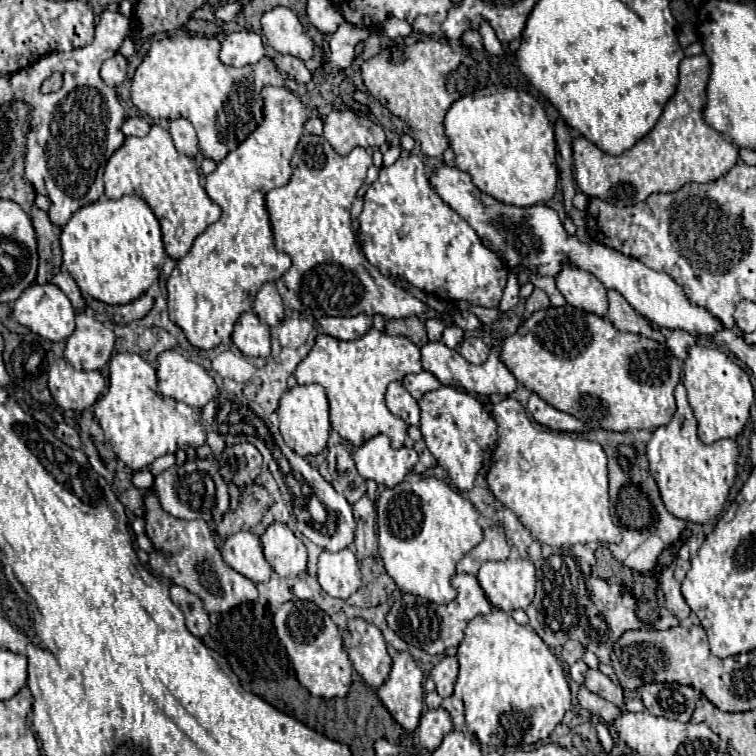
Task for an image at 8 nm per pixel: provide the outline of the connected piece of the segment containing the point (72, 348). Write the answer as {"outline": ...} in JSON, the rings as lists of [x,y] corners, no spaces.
{"outline":[[[92,312],[76,316],[76,330],[66,340],[66,358],[76,370],[102,370],[114,350],[114,332]]]}

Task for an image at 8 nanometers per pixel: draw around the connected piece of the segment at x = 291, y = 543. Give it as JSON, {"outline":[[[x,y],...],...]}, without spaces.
{"outline":[[[274,522],[262,534],[264,556],[276,574],[284,578],[296,578],[306,572],[306,546],[292,530],[280,522]]]}

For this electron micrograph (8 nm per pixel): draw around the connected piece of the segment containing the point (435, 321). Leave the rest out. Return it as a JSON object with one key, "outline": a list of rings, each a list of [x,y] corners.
{"outline":[[[428,318],[424,324],[428,328],[428,338],[432,342],[438,342],[440,336],[442,336],[442,332],[444,332],[444,328],[446,328],[446,324],[440,318]]]}

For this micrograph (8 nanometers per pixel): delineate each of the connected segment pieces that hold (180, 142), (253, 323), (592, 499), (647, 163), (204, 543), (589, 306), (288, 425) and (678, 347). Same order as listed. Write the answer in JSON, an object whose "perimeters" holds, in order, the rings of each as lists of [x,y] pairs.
{"perimeters":[[[[184,118],[170,120],[168,132],[170,132],[178,152],[188,154],[188,156],[196,156],[196,152],[198,152],[198,138],[196,138],[196,132],[194,132],[194,126],[188,120],[184,120]]],[[[252,310],[244,312],[232,332],[232,342],[248,358],[270,356],[270,326],[262,322]]],[[[510,396],[494,404],[490,414],[498,424],[498,444],[486,472],[488,490],[518,516],[538,542],[556,548],[588,542],[622,542],[610,514],[606,454],[598,442],[566,432],[536,430],[524,406]]],[[[706,54],[684,58],[680,64],[680,84],[676,96],[668,100],[658,124],[620,156],[606,154],[584,136],[578,136],[572,142],[578,190],[614,206],[632,206],[654,192],[676,192],[688,182],[706,184],[724,176],[738,162],[738,150],[726,136],[702,120],[708,78],[710,60]]],[[[154,490],[146,494],[144,498],[144,520],[146,520],[146,536],[152,540],[154,550],[148,554],[148,566],[150,570],[160,576],[170,580],[176,586],[182,586],[190,590],[194,596],[198,596],[204,604],[204,610],[208,614],[214,612],[228,612],[230,608],[242,604],[242,602],[254,602],[258,600],[258,590],[240,572],[232,570],[222,562],[220,548],[216,546],[216,540],[204,520],[178,520],[170,518],[158,506],[158,496]]],[[[564,262],[560,274],[556,276],[556,288],[562,292],[568,304],[588,312],[596,312],[598,316],[606,316],[606,288],[588,270],[578,270],[576,266]]],[[[304,384],[286,390],[284,396],[280,398],[280,406],[276,412],[280,418],[280,432],[284,436],[284,442],[298,456],[316,456],[326,448],[328,432],[330,432],[328,398],[326,398],[326,390],[320,384]]],[[[662,328],[662,336],[666,338],[666,344],[668,344],[668,348],[672,350],[672,354],[676,358],[686,358],[686,348],[690,344],[698,342],[692,334],[688,334],[684,330],[666,330],[666,328]]]]}

